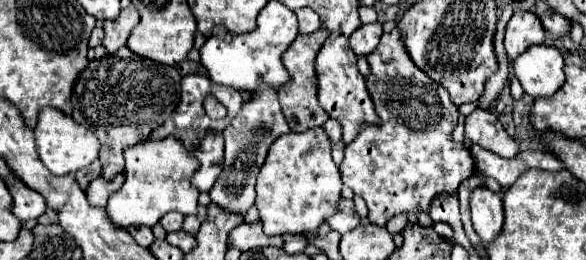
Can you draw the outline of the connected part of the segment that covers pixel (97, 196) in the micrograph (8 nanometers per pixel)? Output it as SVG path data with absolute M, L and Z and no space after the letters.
M122 173L116 175L112 181L106 181L106 179L102 179L102 177L94 179L94 181L90 183L90 187L86 189L86 195L88 195L90 205L94 205L94 207L106 207L110 193L118 191L118 189L122 187L122 183L124 183L124 175L122 175Z

